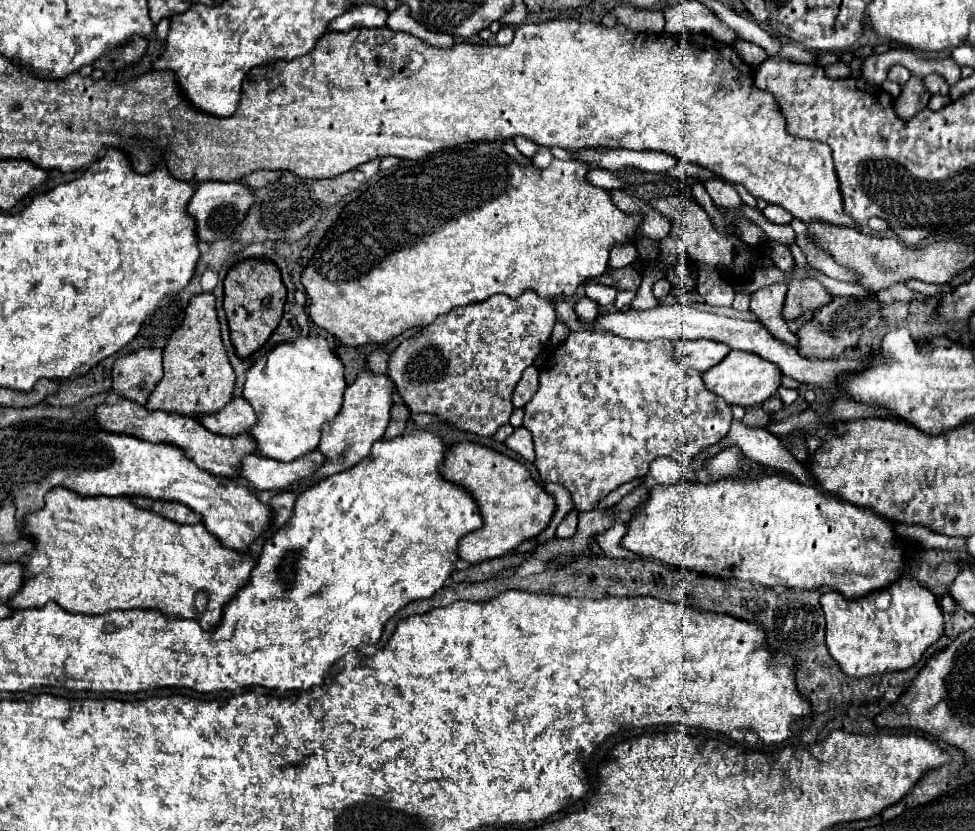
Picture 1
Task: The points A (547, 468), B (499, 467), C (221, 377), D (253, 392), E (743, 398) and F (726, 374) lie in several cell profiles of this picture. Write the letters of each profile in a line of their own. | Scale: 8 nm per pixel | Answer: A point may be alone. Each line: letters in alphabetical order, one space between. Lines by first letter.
A
B
C
D
E F

